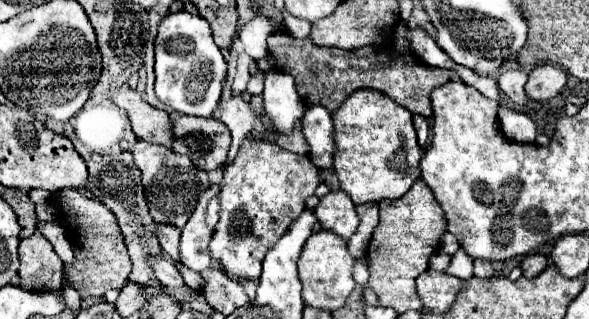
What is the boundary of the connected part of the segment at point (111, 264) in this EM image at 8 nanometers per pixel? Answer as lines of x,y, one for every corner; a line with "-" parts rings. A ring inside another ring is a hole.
64,188
62,192
52,196
52,204
58,210
56,222
64,224
64,214
74,208
76,216
80,218
80,228
72,228
68,234
68,240
72,242
74,248
74,266
68,272
68,278
72,286
78,290
80,298
88,296
104,296
106,290
110,288
122,288
130,278
130,258
128,250
120,232
120,226
116,222
116,216
98,200
92,200
86,196
88,192
84,188

